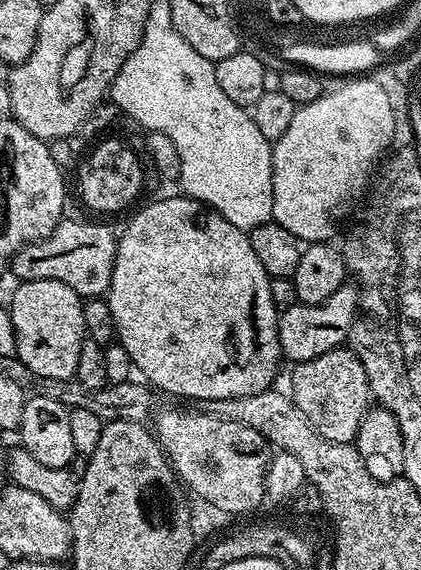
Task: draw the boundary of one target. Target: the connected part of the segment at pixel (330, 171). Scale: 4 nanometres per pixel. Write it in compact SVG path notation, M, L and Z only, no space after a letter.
M369 76L342 82L338 90L330 89L319 100L300 107L287 132L271 146L272 221L305 244L329 242L325 234L349 210L349 202L361 194L369 166L377 154L387 154L395 142L395 116L383 88Z

